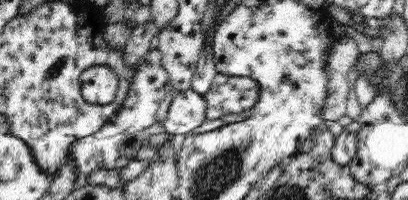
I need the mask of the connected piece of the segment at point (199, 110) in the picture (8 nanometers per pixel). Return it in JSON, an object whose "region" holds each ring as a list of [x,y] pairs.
{"region":[[[178,91],[172,96],[166,119],[163,123],[165,132],[190,134],[206,120],[206,101],[203,96],[192,91]]]}

